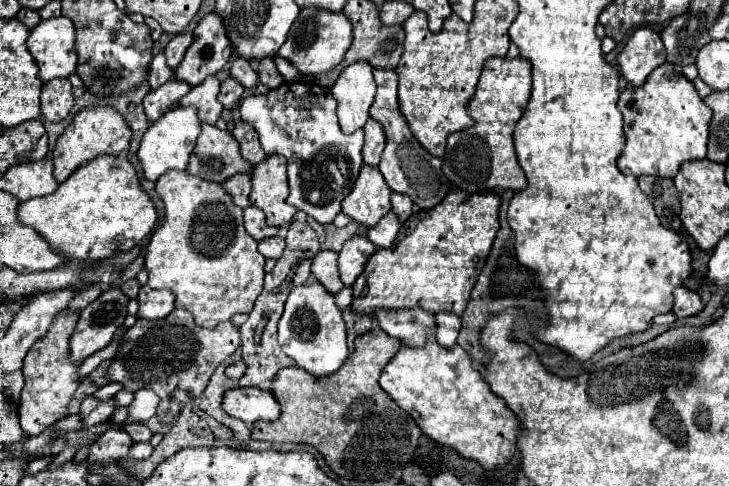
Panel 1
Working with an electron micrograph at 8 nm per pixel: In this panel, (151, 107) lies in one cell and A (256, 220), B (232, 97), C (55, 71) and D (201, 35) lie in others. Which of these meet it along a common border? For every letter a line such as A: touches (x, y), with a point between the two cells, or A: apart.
A: apart
B: apart
C: apart
D: touches (182, 81)

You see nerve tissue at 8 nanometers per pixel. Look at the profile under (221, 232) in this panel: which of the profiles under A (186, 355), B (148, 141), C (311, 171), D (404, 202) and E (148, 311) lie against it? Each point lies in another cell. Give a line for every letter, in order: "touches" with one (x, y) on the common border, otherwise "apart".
A: touches (194, 320)
B: touches (168, 170)
C: apart
D: apart
E: touches (164, 289)

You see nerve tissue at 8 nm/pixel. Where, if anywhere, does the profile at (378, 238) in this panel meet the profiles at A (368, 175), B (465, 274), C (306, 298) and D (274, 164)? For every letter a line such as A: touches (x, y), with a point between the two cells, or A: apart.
A: touches (379, 219)
B: touches (394, 240)
C: apart
D: apart

